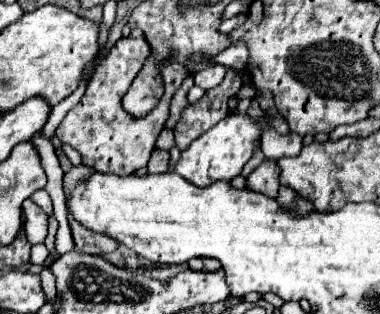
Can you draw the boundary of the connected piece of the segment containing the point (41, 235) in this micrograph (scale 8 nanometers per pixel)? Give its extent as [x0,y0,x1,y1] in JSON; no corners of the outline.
[24,200,48,244]

